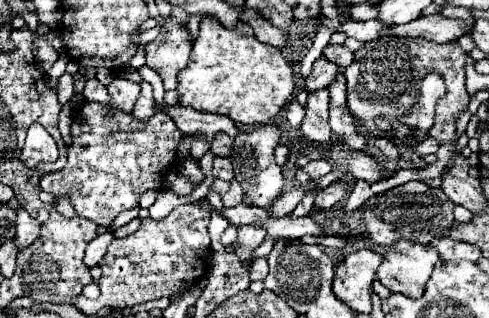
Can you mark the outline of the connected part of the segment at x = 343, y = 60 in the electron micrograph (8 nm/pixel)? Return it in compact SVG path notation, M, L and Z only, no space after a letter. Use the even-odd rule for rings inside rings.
M328 44L328 47L326 47L326 57L336 61L340 67L340 72L344 73L346 67L354 60L354 53L344 46Z

